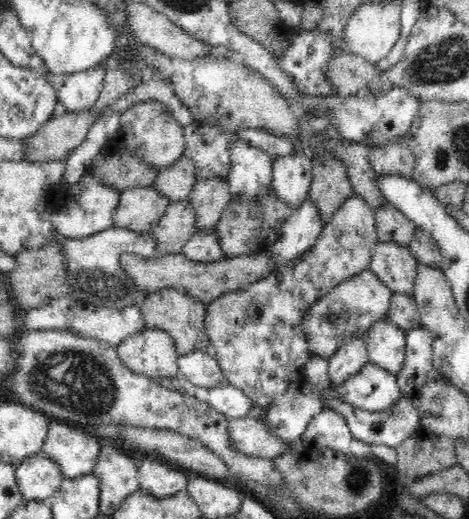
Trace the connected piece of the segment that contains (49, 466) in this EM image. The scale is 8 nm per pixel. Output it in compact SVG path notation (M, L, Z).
M43 451L25 459L16 467L16 482L25 500L48 499L61 484L64 475L57 463Z

